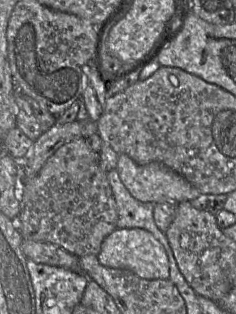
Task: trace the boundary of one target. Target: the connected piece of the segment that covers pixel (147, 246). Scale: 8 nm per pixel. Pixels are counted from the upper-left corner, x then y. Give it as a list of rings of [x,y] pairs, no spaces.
[[[141,228],[115,229],[103,240],[97,258],[103,266],[128,270],[143,279],[169,279],[169,262],[163,246]]]

